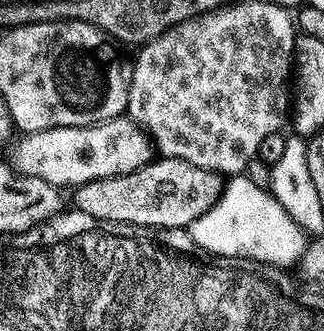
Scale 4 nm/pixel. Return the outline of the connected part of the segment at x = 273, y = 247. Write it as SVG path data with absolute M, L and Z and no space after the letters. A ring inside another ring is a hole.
M238 174L232 179L228 181L222 187L221 194L218 196L216 202L214 204L210 205L209 208L205 209L204 212L202 212L201 216L195 218L192 222L190 222L188 226L188 234L191 239L195 241L199 247L205 249L207 252L213 253L214 256L218 258L236 258L238 260L258 260L260 264L275 264L278 266L289 266L285 264L293 264L296 265L298 261L300 261L301 256L305 253L305 247L307 245L307 236L306 233L301 231L301 228L290 218L290 216L287 214L287 210L283 210L283 206L279 206L279 202L275 199L272 192L266 190L264 187L261 188L259 185L256 184L253 180L248 180L248 175L245 174Z

